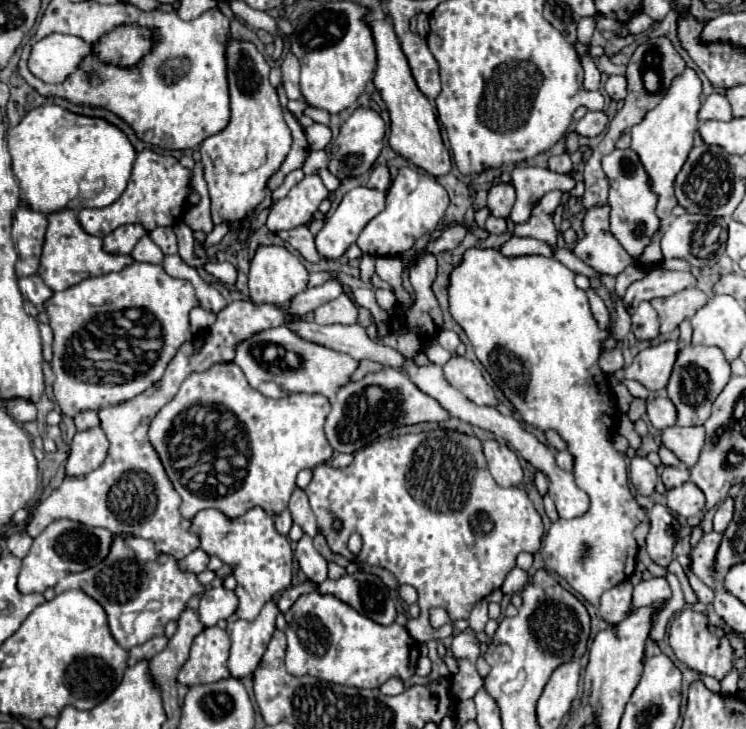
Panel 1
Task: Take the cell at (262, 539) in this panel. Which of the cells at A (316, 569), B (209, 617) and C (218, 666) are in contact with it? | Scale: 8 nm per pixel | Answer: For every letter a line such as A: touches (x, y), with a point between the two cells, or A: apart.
A: touches (293, 556)
B: touches (237, 599)
C: apart

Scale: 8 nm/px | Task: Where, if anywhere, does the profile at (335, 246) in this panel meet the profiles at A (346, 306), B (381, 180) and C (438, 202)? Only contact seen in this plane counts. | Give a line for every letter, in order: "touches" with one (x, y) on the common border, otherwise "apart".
A: apart
B: touches (376, 189)
C: touches (371, 218)

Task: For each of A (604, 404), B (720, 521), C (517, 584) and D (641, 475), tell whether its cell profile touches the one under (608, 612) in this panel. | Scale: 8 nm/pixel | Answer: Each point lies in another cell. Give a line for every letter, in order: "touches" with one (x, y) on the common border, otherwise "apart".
A: touches (609, 589)
B: apart
C: apart
D: apart

